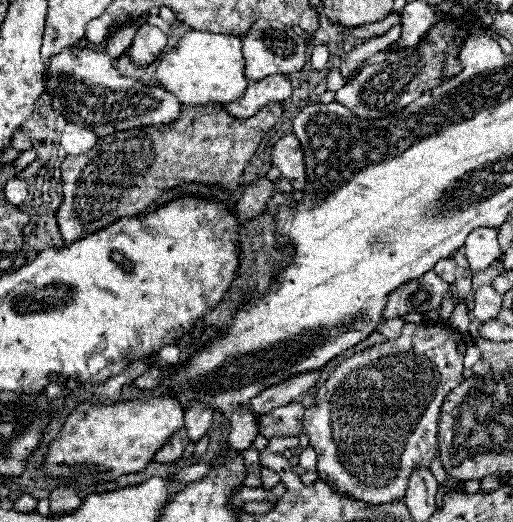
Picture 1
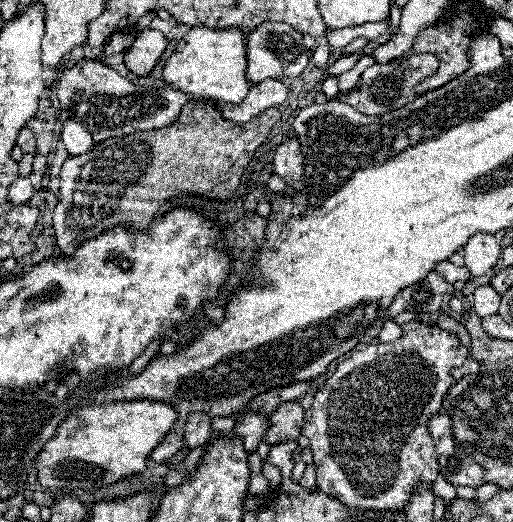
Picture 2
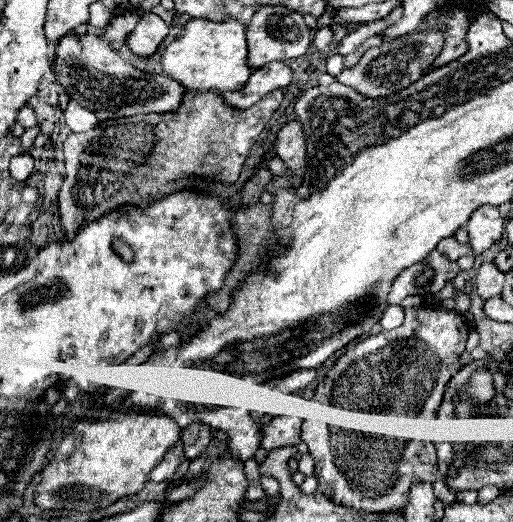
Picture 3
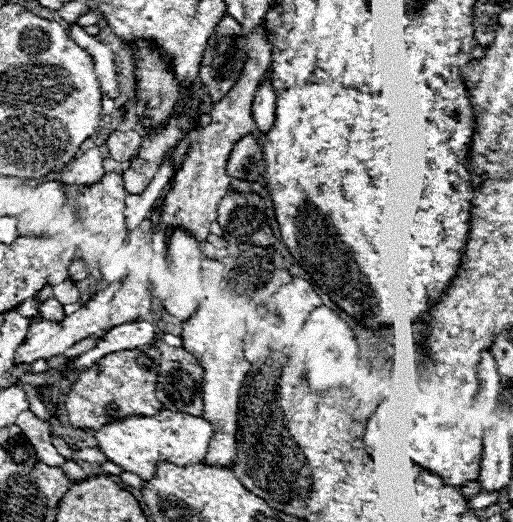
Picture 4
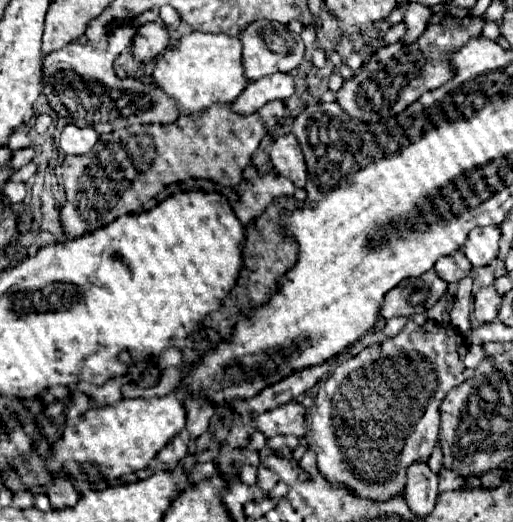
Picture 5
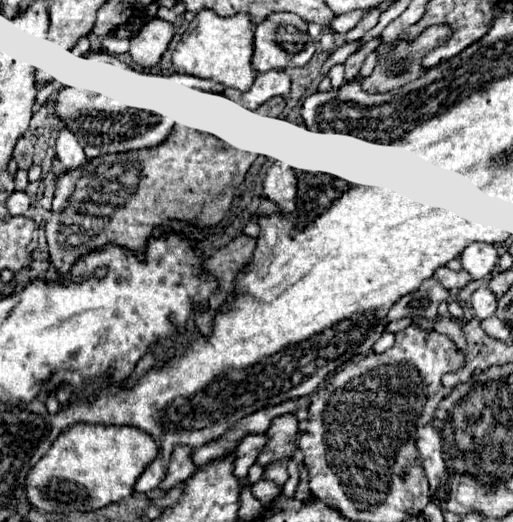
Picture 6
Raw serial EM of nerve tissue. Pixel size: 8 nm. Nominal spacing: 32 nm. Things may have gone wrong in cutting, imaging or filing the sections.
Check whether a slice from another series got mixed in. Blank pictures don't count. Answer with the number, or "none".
4

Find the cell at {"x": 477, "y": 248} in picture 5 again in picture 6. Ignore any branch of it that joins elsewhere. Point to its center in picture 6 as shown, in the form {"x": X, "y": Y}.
{"x": 479, "y": 259}

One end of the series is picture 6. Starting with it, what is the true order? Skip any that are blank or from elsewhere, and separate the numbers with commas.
6, 2, 3, 1, 5

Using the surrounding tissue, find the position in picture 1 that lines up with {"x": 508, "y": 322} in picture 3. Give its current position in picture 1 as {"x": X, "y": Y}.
{"x": 506, "y": 339}

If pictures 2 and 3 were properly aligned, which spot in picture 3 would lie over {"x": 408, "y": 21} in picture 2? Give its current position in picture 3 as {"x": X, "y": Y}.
{"x": 411, "y": 3}

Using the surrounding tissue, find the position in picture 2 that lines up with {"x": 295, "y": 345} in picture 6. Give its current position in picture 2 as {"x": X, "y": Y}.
{"x": 303, "y": 328}

